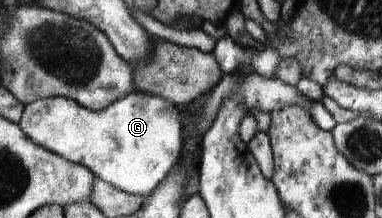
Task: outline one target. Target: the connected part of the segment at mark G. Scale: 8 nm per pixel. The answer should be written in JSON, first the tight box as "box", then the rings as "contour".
{"box":[18,91,184,199],"contour":[[[141,91],[114,102],[100,112],[90,111],[68,98],[38,99],[24,105],[18,126],[38,146],[88,167],[97,178],[116,190],[143,199],[169,177],[184,148],[184,131],[176,104]]]}

